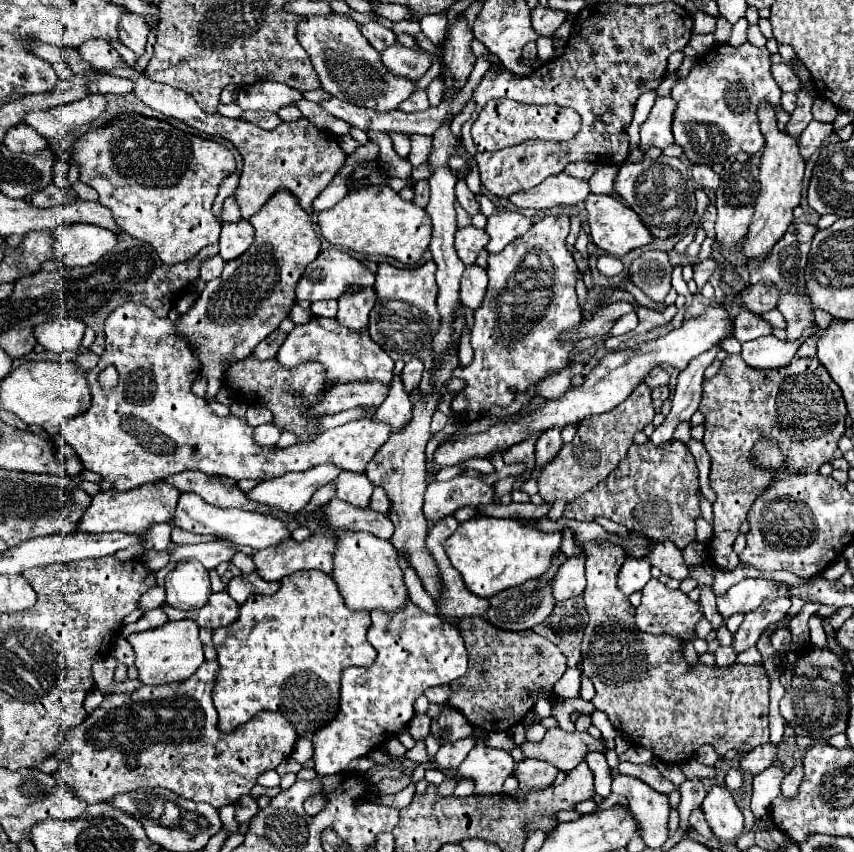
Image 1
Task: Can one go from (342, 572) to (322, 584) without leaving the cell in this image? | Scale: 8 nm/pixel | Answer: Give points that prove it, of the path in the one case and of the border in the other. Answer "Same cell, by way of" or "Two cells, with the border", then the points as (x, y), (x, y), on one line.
Two cells, with the border (332, 575), (333, 580), (337, 583), (341, 596), (343, 596), (344, 598), (347, 608), (349, 608), (349, 610), (352, 611), (365, 611), (370, 613)

